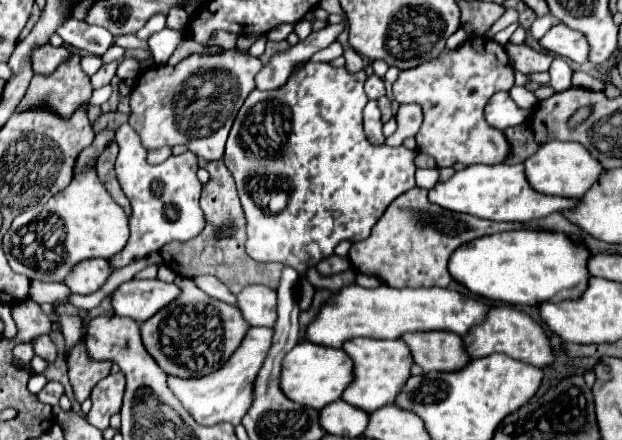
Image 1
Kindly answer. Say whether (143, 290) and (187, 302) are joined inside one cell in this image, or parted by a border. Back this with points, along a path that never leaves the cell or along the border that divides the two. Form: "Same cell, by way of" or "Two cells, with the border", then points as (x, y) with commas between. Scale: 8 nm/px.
Two cells, with the border (139, 324), (144, 323), (144, 321), (156, 315), (160, 309), (164, 309), (166, 305), (180, 297), (181, 286), (177, 286), (175, 282)

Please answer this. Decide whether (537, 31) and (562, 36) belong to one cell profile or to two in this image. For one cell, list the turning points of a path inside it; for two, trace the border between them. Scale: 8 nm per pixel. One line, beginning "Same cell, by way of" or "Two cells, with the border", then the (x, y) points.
Two cells, with the border (539, 40), (542, 39), (542, 37), (544, 37), (544, 35), (546, 35), (546, 33), (550, 29), (552, 29), (552, 27), (561, 24)

